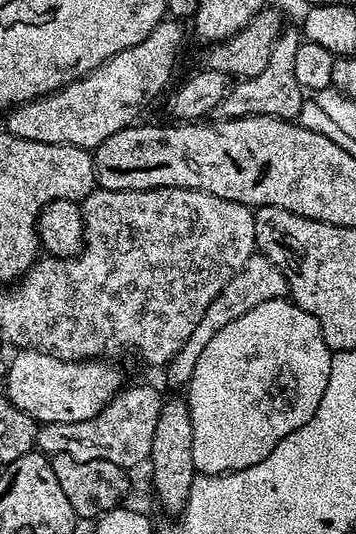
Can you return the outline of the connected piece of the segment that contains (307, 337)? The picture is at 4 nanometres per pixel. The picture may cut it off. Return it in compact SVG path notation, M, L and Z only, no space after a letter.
M285 298L255 304L251 312L243 312L239 320L231 320L231 324L219 328L199 355L187 387L196 473L216 476L251 468L251 464L259 464L259 460L268 456L283 436L295 432L295 428L303 428L303 424L315 416L315 408L319 408L319 400L323 400L323 392L327 392L333 355L327 340L323 340L319 320Z

